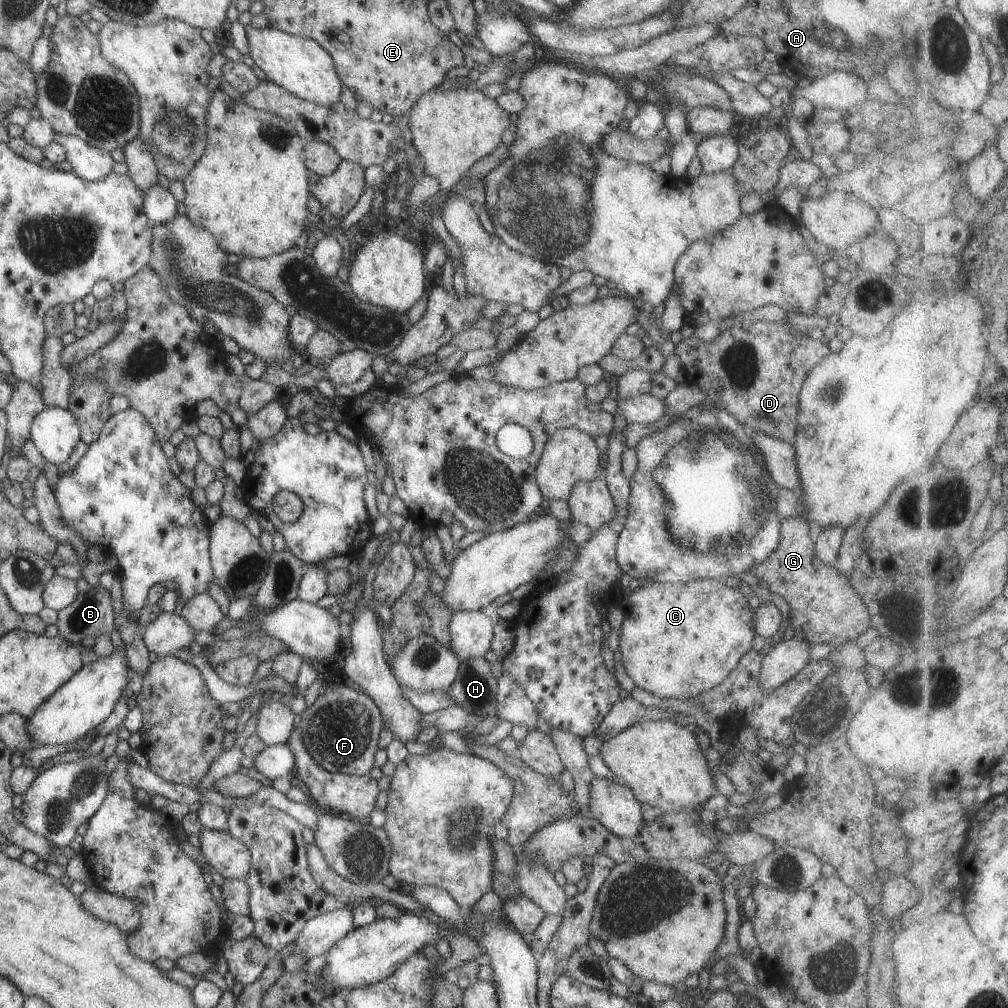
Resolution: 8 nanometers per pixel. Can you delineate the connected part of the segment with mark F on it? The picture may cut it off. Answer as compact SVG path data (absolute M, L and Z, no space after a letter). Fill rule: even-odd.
M331 683L300 716L298 731L303 747L321 768L342 775L368 774L383 726L380 710L366 694L341 683Z

